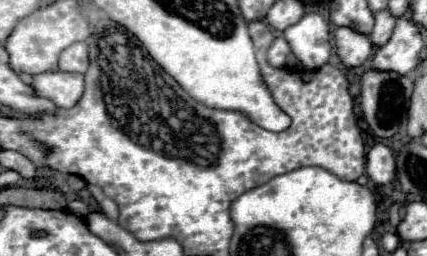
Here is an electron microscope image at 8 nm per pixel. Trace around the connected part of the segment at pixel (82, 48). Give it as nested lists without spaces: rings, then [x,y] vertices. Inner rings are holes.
[[[74,43],[68,49],[62,51],[60,55],[60,71],[68,73],[86,73],[90,63],[88,63],[88,45],[86,43]]]

